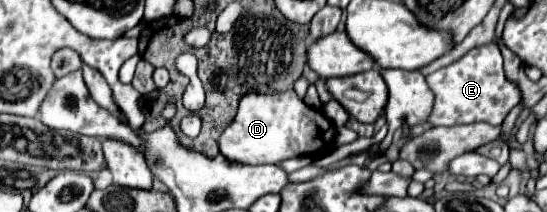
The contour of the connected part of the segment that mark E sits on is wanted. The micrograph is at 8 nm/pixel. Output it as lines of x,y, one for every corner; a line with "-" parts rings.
497,43
473,47
459,61
427,75
427,83
435,93
435,107
429,117
431,125
453,125
453,123
475,123
475,121
501,125
507,113
521,99
517,85
505,79
503,57

